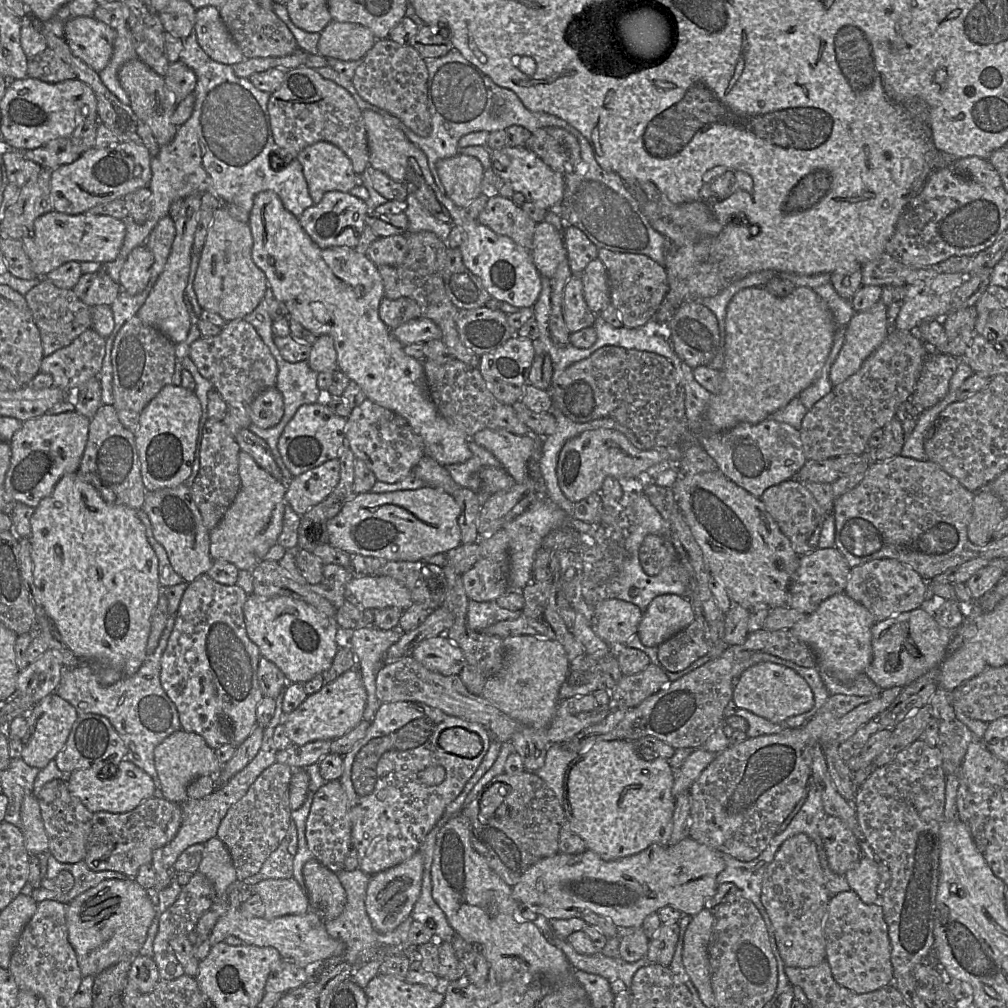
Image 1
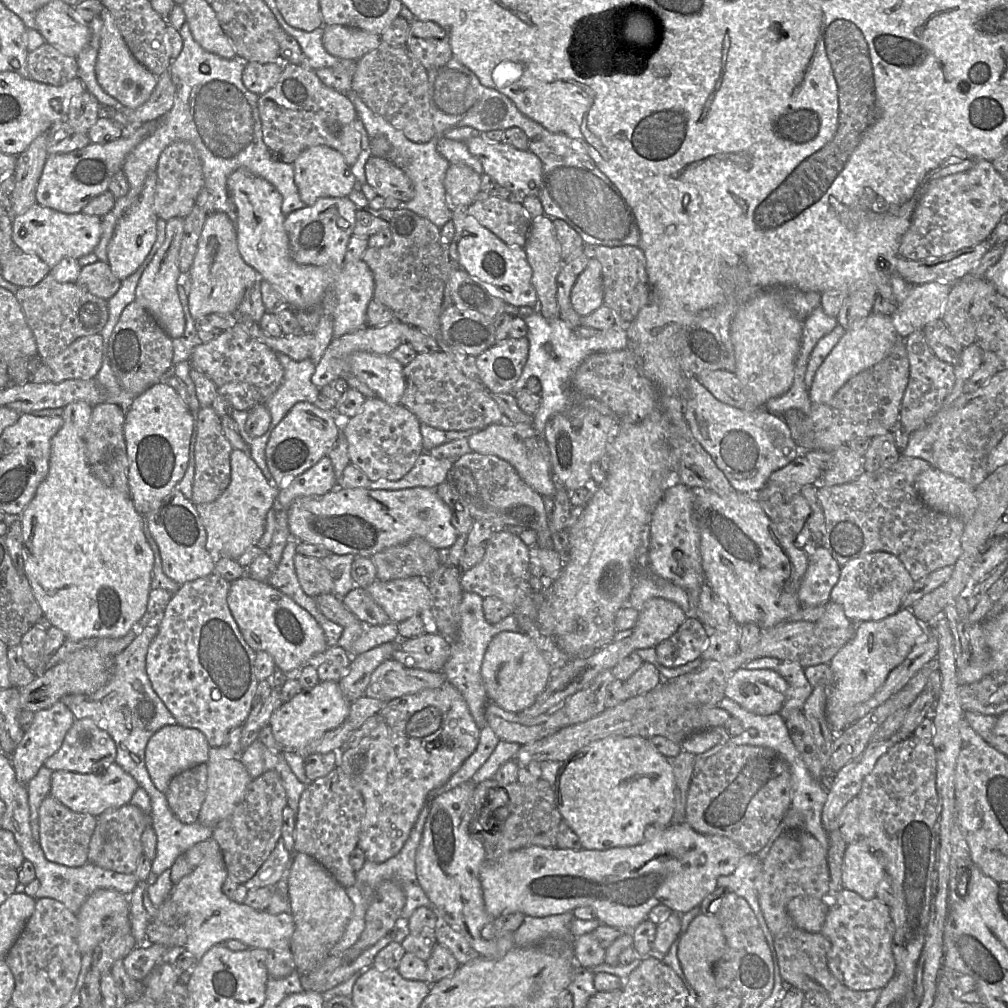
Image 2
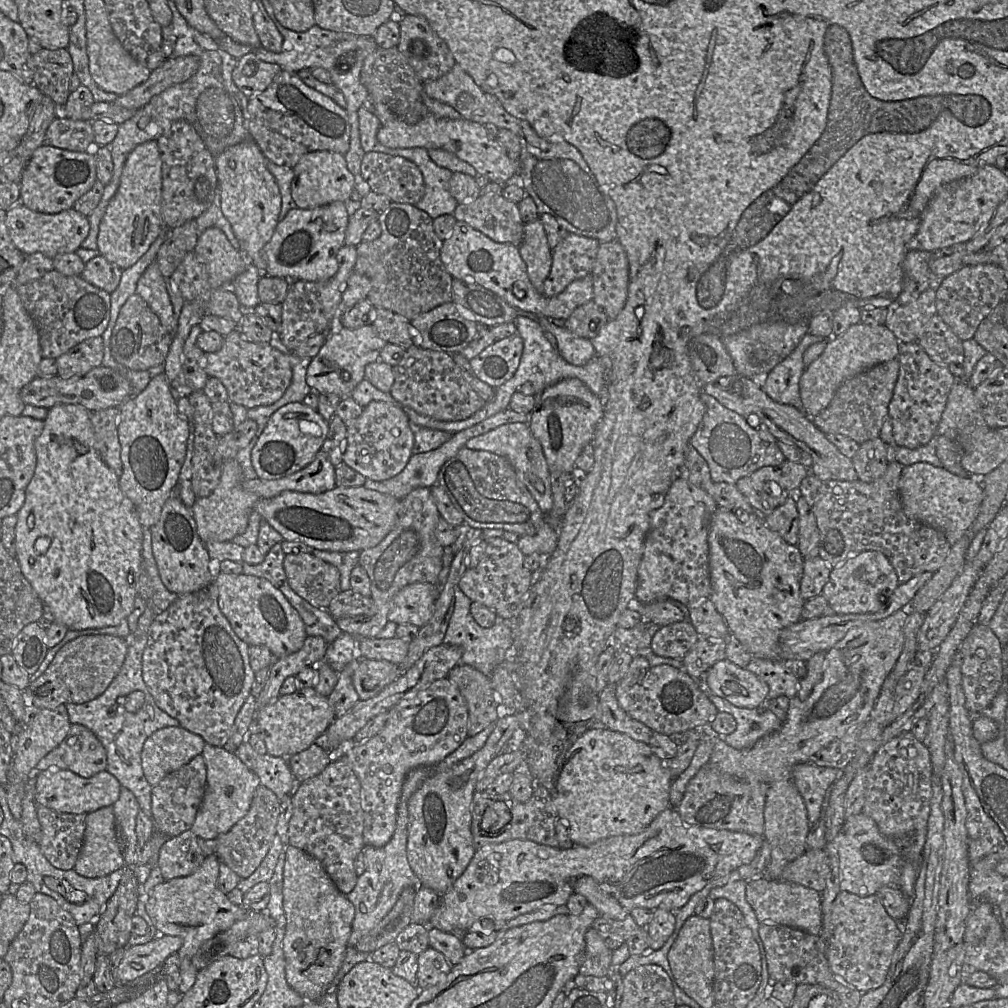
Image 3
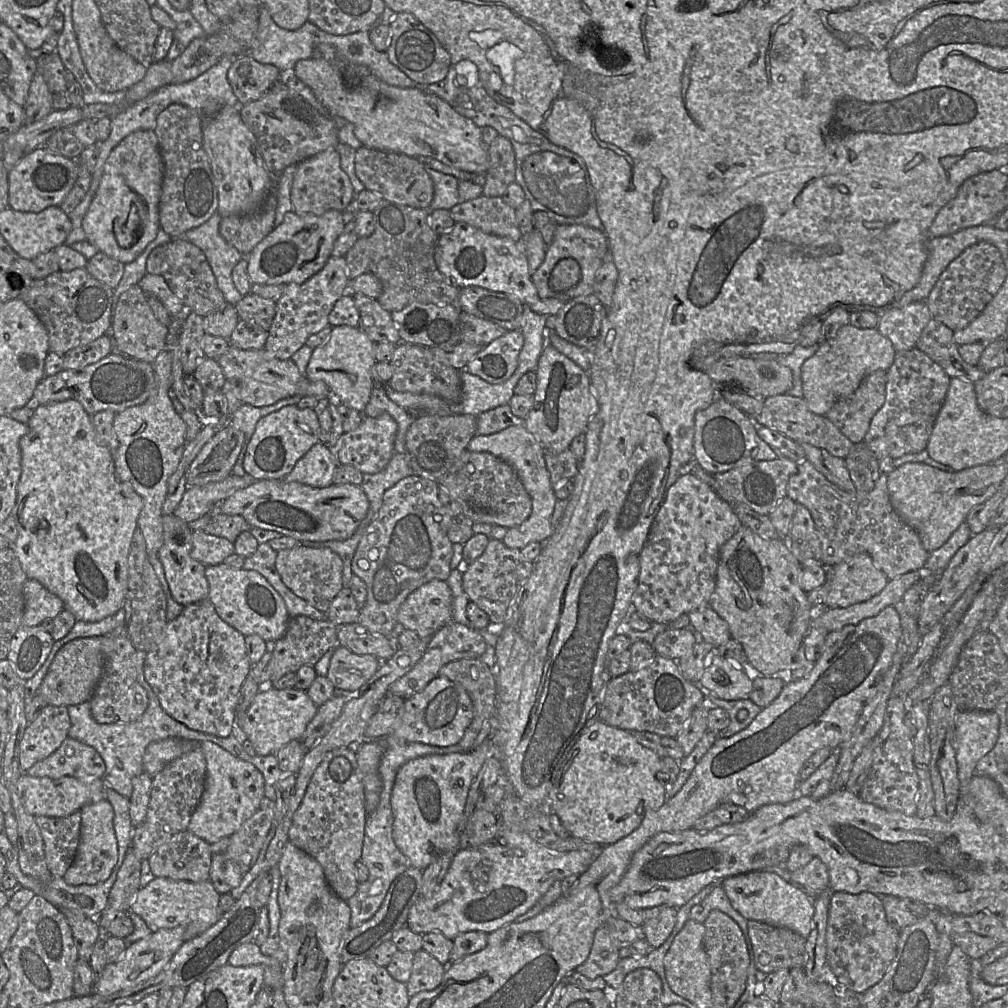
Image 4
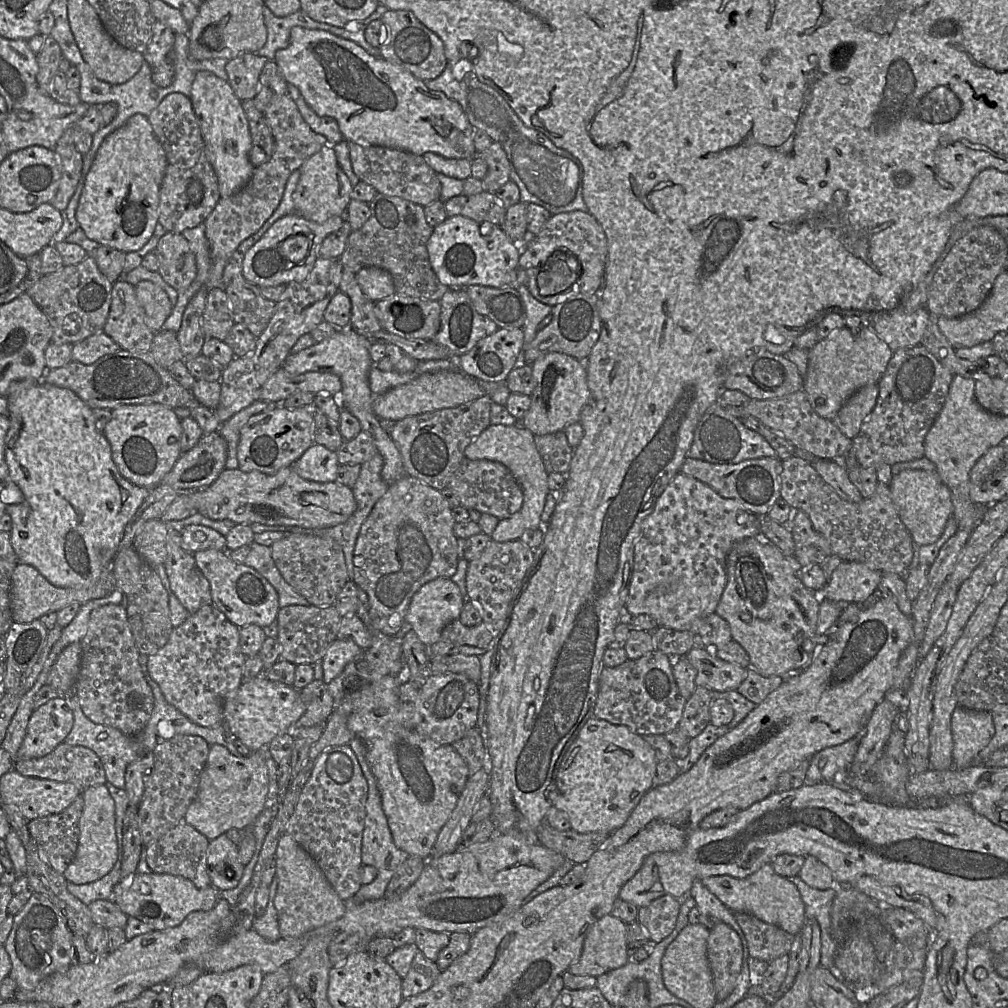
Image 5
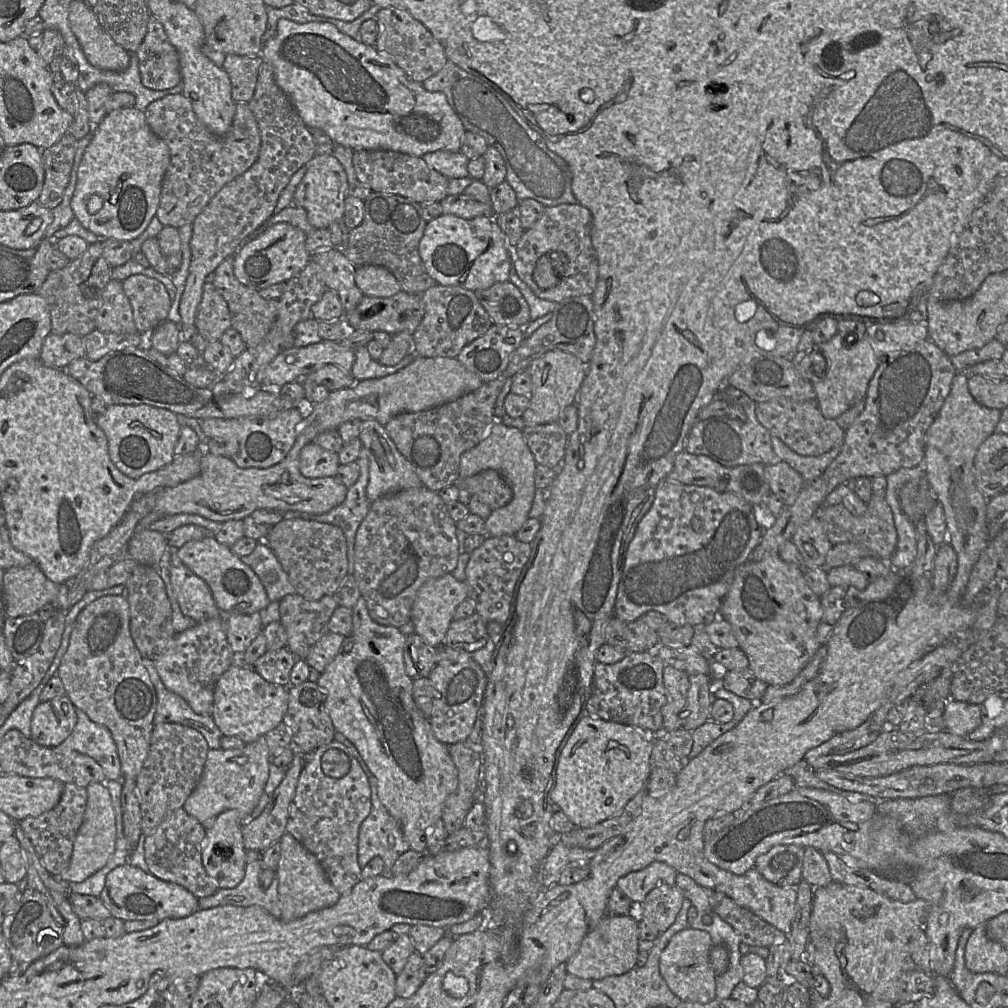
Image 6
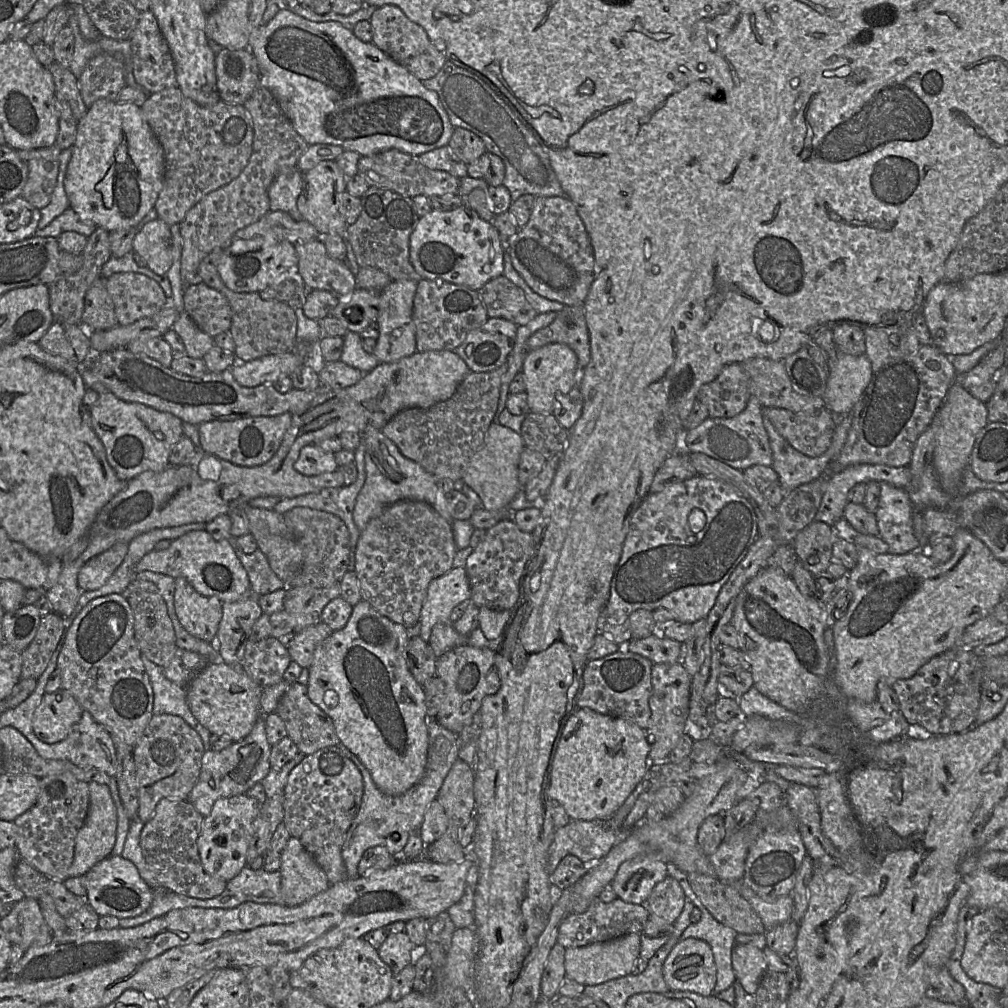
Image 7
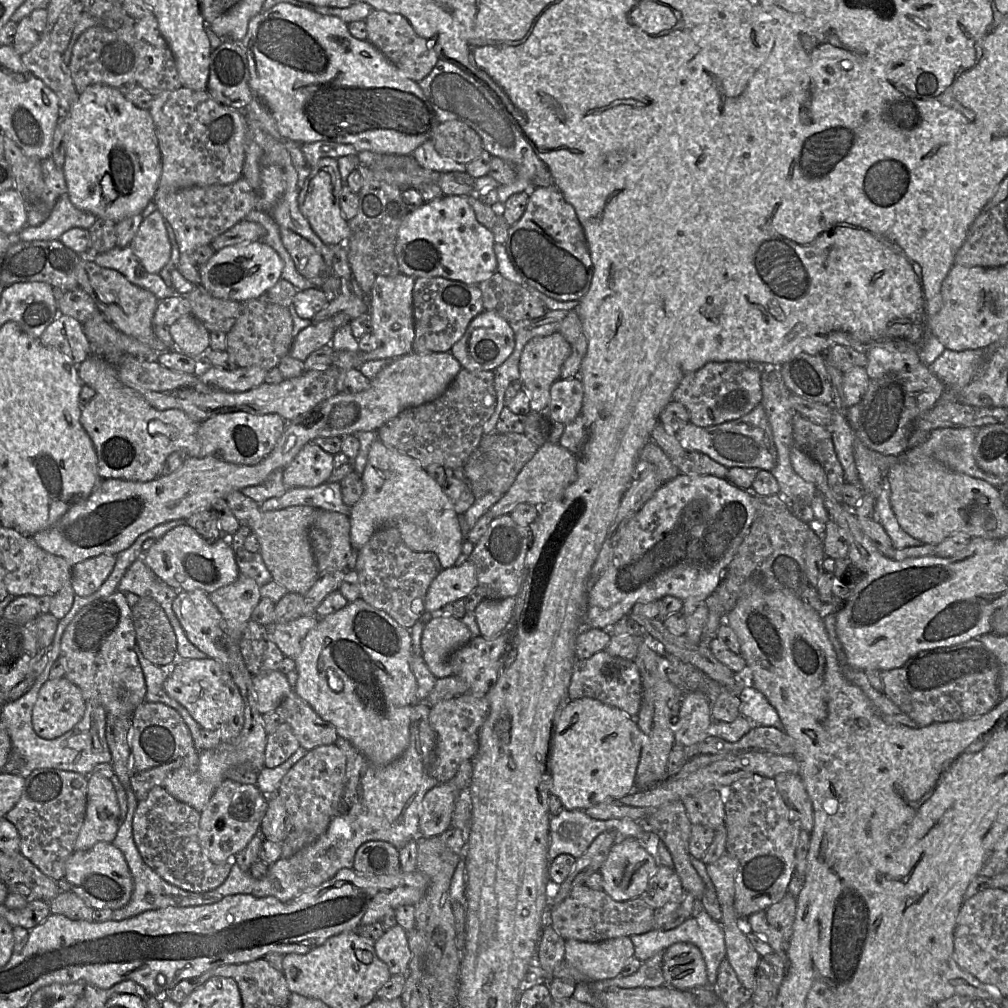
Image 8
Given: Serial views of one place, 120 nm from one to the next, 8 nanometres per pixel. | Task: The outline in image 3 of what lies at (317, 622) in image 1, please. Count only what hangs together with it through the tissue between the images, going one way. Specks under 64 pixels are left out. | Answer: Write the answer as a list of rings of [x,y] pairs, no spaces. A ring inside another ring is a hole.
[[[220,572],[214,579],[218,590],[218,605],[238,638],[247,645],[264,645],[281,658],[297,652],[307,637],[298,612],[281,591],[268,580],[256,576]]]

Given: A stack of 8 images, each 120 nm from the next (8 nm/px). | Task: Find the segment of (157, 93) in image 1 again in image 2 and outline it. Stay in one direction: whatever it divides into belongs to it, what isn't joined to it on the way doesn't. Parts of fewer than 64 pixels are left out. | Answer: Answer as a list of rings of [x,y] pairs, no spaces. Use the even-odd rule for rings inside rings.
[[[104,8],[100,17],[103,27],[95,69],[97,81],[105,92],[117,99],[124,107],[135,109],[150,98],[158,83],[158,77],[133,56],[110,11]]]

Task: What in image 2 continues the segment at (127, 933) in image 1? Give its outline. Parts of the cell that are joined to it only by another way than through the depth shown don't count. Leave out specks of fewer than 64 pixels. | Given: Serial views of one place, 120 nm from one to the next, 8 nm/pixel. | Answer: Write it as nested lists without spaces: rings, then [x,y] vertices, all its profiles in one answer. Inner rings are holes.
[[[111,889],[92,893],[76,914],[80,953],[93,953],[104,938],[131,932],[129,912],[129,897],[124,894]]]

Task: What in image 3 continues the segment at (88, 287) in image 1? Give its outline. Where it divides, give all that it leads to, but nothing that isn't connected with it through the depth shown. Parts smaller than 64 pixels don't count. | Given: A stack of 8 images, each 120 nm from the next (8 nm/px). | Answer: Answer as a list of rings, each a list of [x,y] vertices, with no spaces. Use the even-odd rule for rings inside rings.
[[[99,254],[85,263],[80,276],[88,283],[111,294],[120,283],[122,271]]]

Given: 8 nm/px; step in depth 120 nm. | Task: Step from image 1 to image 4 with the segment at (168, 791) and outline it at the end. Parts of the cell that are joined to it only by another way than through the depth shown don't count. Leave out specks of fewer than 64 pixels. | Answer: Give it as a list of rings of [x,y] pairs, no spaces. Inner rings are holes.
[[[167,738],[151,742],[143,754],[142,763],[144,772],[154,777],[168,763],[194,750],[201,743],[182,738]]]

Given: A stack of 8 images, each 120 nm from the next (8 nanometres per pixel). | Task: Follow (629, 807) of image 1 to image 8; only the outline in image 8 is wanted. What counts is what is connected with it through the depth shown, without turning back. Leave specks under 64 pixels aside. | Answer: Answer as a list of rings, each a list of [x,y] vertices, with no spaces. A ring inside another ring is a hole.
[[[580,698],[570,700],[562,709],[556,727],[553,748],[548,757],[548,768],[550,772],[550,793],[560,798],[563,807],[568,810],[586,810],[587,808],[605,802],[607,800],[622,798],[635,790],[635,775],[642,749],[642,732],[634,717],[613,706],[602,703],[592,698]]]

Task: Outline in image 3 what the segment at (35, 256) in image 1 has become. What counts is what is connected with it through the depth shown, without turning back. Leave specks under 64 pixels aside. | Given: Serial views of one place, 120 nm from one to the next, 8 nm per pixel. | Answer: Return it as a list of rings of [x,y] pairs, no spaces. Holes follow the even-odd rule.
[[[20,202],[6,211],[5,224],[11,242],[24,256],[39,252],[51,259],[58,254],[75,252],[81,248],[90,230],[88,216],[73,208],[46,214],[32,211]]]

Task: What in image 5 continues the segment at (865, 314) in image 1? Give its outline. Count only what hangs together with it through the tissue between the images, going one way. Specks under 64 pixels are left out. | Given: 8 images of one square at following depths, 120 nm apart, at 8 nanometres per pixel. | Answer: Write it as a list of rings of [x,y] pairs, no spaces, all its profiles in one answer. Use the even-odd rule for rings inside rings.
[[[871,326],[864,329],[843,327],[830,337],[817,341],[809,350],[802,390],[814,411],[820,417],[832,420],[846,400],[857,390],[879,382],[893,353]]]

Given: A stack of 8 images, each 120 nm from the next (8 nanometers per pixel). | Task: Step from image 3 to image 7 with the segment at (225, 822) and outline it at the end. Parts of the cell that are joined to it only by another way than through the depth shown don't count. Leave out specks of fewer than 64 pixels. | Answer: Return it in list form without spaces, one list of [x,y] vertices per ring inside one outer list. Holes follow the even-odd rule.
[[[264,716],[254,724],[250,733],[243,739],[233,742],[220,750],[207,749],[201,758],[199,777],[187,797],[187,801],[203,816],[211,812],[213,804],[220,798],[245,794],[269,773],[271,767],[269,756],[271,745],[268,743],[265,731]]]

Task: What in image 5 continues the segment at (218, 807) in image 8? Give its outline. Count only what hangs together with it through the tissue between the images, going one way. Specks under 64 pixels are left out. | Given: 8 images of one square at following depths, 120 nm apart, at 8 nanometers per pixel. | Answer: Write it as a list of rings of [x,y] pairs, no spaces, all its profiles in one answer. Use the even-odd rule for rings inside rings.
[[[221,834],[209,842],[207,872],[211,885],[217,890],[235,888],[242,878],[244,867],[239,861],[238,846],[226,834]]]

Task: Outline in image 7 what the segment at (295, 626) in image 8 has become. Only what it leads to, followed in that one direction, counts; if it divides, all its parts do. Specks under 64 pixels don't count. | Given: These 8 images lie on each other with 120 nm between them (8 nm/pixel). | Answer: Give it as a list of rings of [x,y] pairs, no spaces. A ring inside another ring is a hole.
[[[322,621],[317,625],[293,633],[285,640],[292,661],[295,661],[302,668],[308,669],[312,664],[317,646],[332,633],[333,630]]]

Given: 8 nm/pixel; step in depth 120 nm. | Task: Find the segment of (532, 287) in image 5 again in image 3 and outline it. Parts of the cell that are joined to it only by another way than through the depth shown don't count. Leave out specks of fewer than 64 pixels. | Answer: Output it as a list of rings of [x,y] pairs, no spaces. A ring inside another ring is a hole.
[[[568,232],[552,249],[552,265],[544,281],[543,294],[561,293],[571,282],[592,274],[600,241]]]

